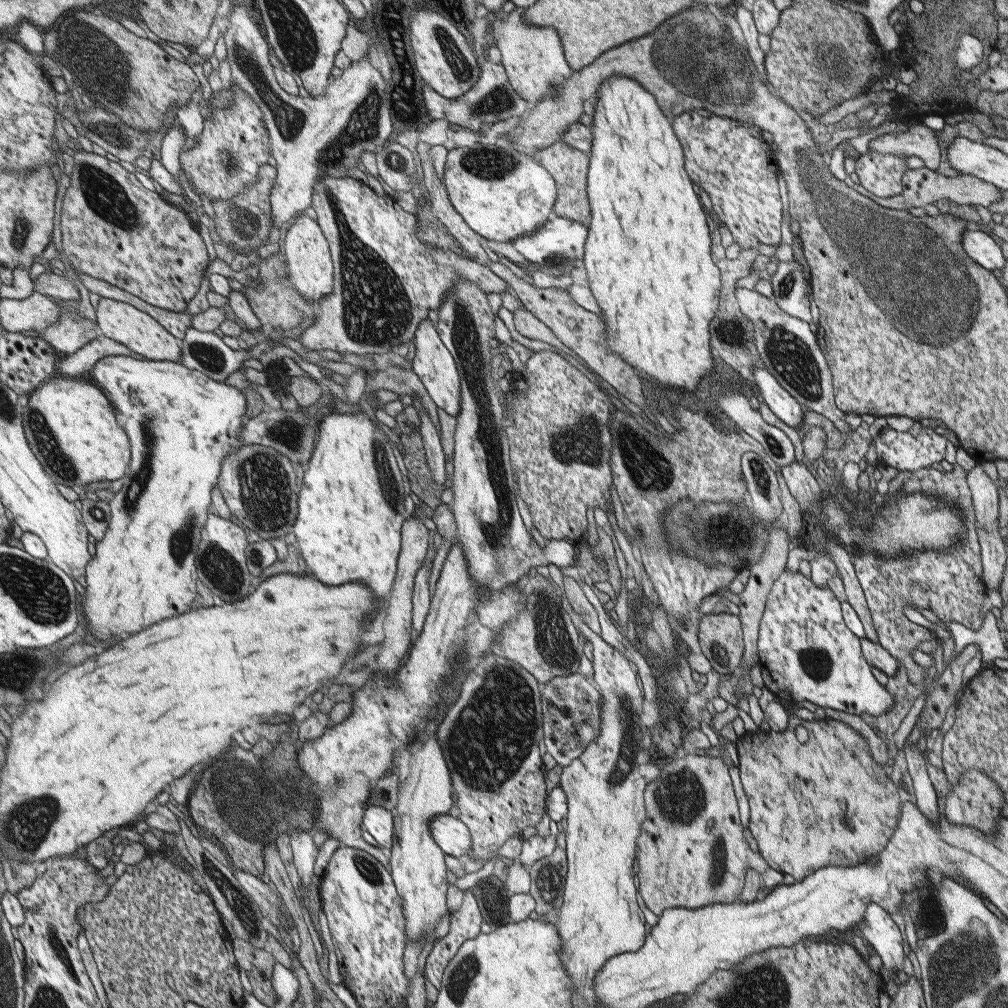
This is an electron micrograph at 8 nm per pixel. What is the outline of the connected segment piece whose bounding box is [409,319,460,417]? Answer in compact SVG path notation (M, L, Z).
M426 319L420 324L420 328L414 337L416 356L409 366L414 374L423 382L425 389L432 397L434 404L440 411L446 411L450 416L457 417L460 412L460 378L451 352L445 347L438 334L435 323Z

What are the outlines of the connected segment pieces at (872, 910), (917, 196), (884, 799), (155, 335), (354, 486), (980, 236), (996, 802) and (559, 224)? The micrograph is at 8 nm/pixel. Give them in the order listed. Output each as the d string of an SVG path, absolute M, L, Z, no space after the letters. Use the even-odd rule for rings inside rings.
M871 902L867 906L865 919L858 928L862 932L862 936L876 950L878 956L882 959L882 963L884 963L880 972L884 984L890 981L901 984L896 973L904 968L907 948L900 929L892 921L890 913L875 902Z
M922 167L920 169L908 169L903 174L902 179L903 191L905 203L908 208L925 206L927 199L938 202L941 198L948 199L955 206L961 204L976 205L989 207L993 202L998 202L1002 198L1002 190L989 182L981 181L979 178L972 176L971 174L959 173L957 177L946 177L939 175L935 171L931 171L929 168Z
M791 712L786 730L771 730L768 732L759 730L754 734L746 732L739 738L736 744L740 762L740 778L745 794L748 800L750 800L750 830L754 838L758 840L758 846L760 846L759 853L762 854L763 859L769 864L770 868L774 868L774 870L778 870L778 872L782 872L783 874L790 874L790 876L794 876L796 881L800 882L809 874L812 874L815 870L824 868L824 866L838 866L838 864L832 864L832 858L834 858L832 852L838 852L838 858L850 858L850 866L856 866L856 864L860 864L860 862L866 862L864 858L874 856L874 854L878 854L878 852L883 852L886 848L886 844L890 842L890 838L892 838L892 834L894 834L894 830L896 830L896 824L898 824L898 816L900 816L898 786L892 784L892 780L888 780L888 778L882 774L882 768L880 768L880 766L874 762L874 758L870 756L869 746L866 744L865 738L845 722L830 718L808 721ZM796 726L804 726L809 732L809 739L806 743L800 743L798 739L796 739L796 733L794 733Z
M102 297L97 311L102 334L107 337L129 346L134 352L142 354L150 360L182 361L181 339L171 330L168 330L154 315L148 314L145 310L140 310L129 302L120 302L106 297Z
M327 411L324 421L319 425L320 438L313 459L306 466L306 487L300 494L302 518L298 516L295 535L298 544L308 558L310 568L322 582L330 582L332 586L348 584L348 582L362 582L374 590L374 594L382 594L386 598L392 590L397 573L398 555L402 547L402 522L404 516L392 508L392 504L384 498L376 457L374 457L374 424L366 412L354 413L352 418L348 414L334 414Z
M970 232L964 234L964 249L974 262L986 268L986 270L998 270L1004 268L1004 257L1000 246L985 232Z
M976 768L966 771L958 784L951 785L951 791L947 794L946 818L954 824L977 826L978 830L983 830L988 834L988 830L996 830L996 826L1000 824L1000 808L1005 804L1004 794L998 783L988 774L978 771Z
M557 217L549 220L536 232L514 239L513 246L533 263L534 267L545 269L551 276L568 275L574 268L574 260L583 258L585 253L585 242L587 239L588 224L574 222L569 218Z

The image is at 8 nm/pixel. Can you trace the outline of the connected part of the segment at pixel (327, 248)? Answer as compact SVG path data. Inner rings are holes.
M302 214L287 233L286 254L289 258L291 279L302 296L314 299L317 302L332 295L336 267L333 257L333 248L321 222Z

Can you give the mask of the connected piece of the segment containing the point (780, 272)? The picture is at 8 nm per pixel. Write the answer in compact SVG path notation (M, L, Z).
M794 260L780 261L777 271L768 279L771 281L776 304L786 314L804 322L812 322L810 297L808 297L811 282L806 281L800 263Z

